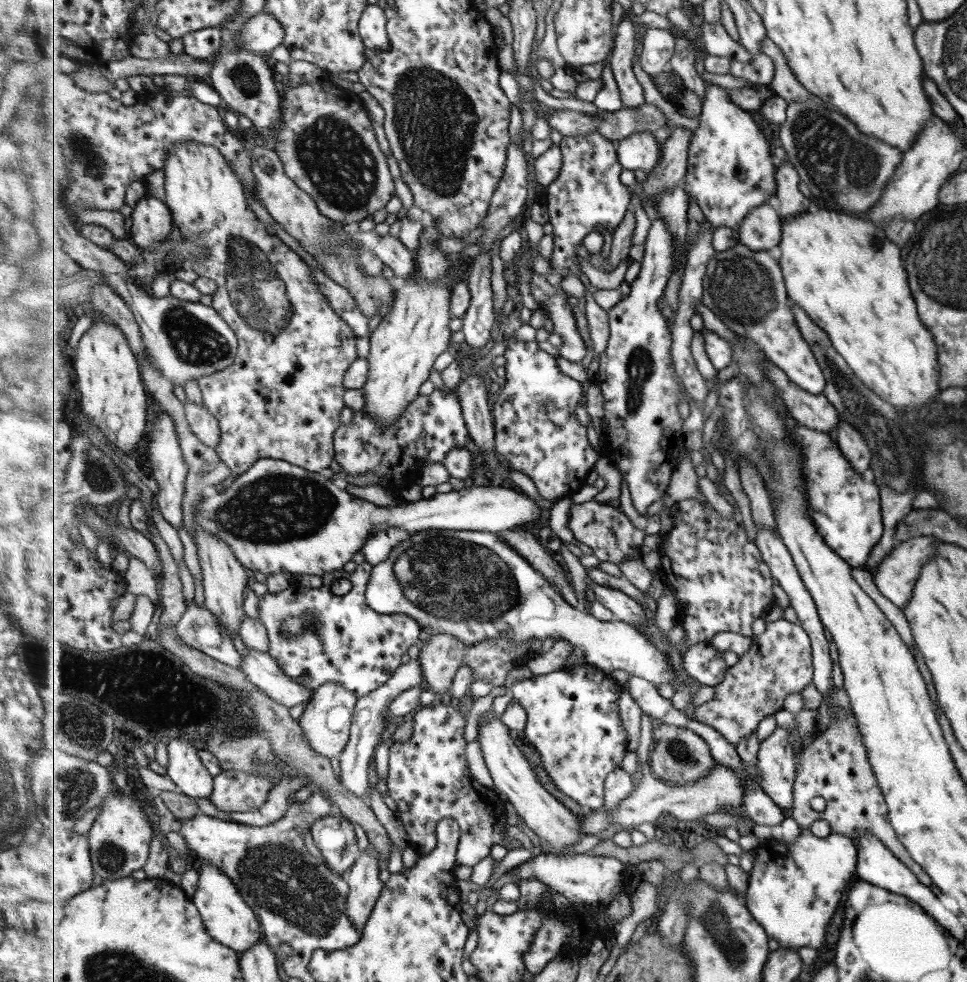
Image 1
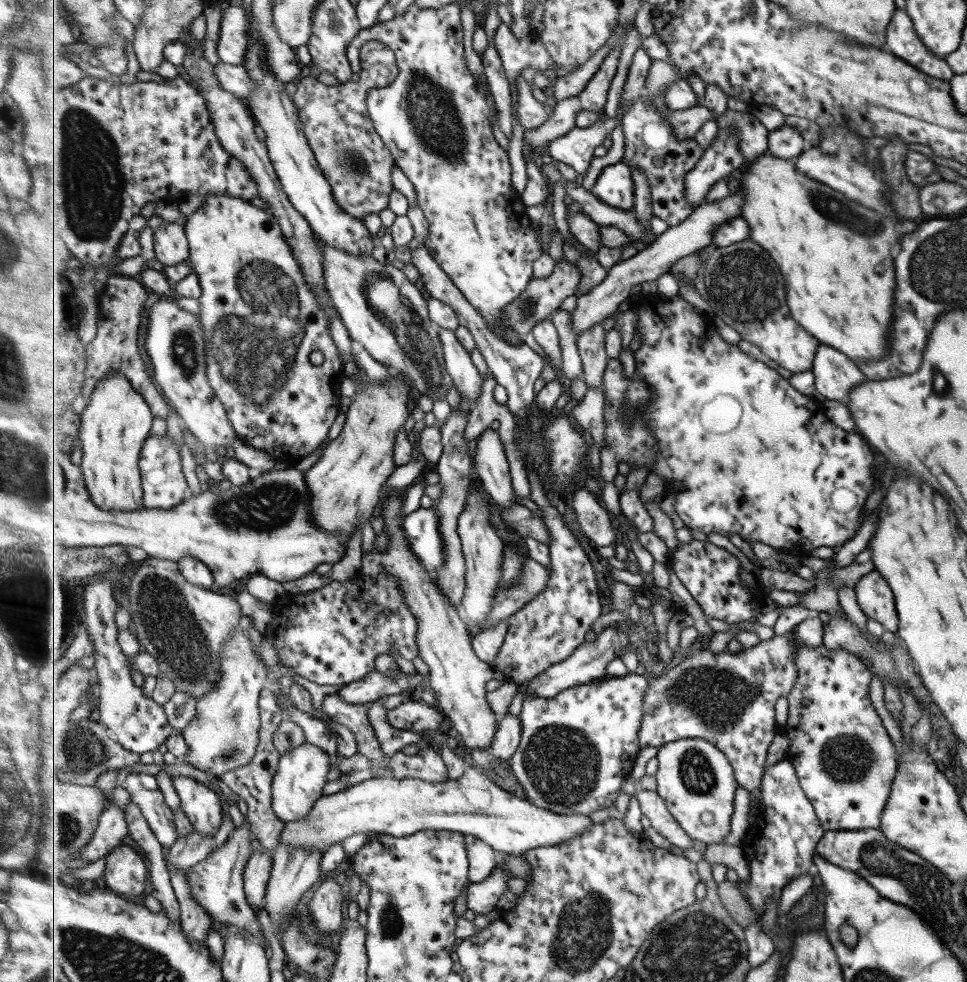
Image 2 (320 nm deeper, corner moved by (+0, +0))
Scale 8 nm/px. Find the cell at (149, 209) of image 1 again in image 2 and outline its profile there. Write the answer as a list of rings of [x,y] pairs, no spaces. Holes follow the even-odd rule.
[[[164,222],[153,230],[155,257],[163,266],[175,266],[190,257],[186,228],[180,222]]]

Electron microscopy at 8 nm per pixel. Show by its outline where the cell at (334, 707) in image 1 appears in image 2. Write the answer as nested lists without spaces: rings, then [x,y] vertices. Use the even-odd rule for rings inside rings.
[[[305,741],[299,747],[281,756],[272,785],[273,811],[283,822],[305,819],[315,804],[323,797],[323,788],[329,782],[329,764],[332,756],[323,749]]]

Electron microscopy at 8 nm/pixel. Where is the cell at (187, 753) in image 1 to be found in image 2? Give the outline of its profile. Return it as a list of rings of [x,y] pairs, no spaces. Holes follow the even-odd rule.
[[[190,775],[175,776],[175,788],[181,800],[181,809],[201,835],[215,835],[223,824],[221,800],[207,785],[193,780]]]

